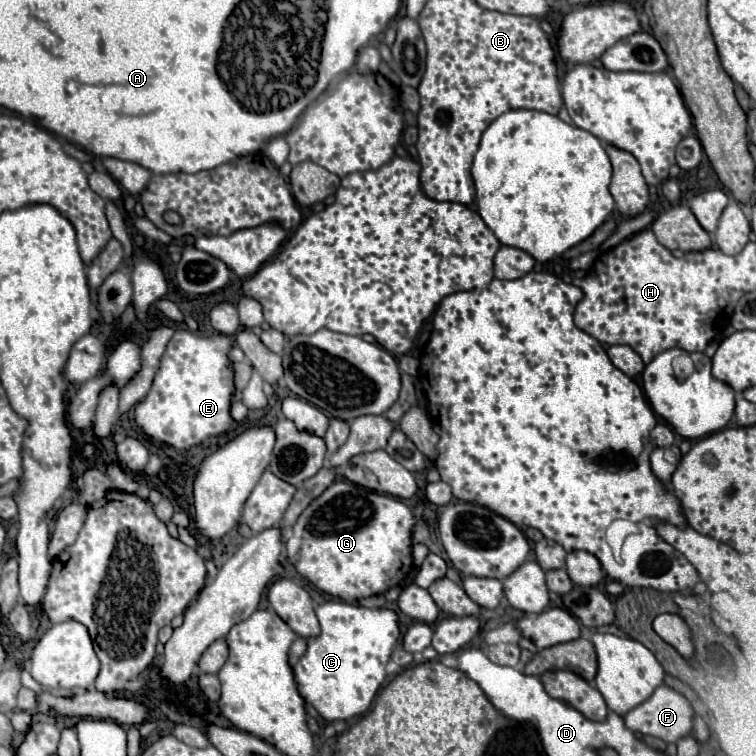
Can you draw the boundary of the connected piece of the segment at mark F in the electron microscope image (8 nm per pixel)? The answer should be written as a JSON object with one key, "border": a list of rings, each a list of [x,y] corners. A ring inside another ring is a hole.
{"border":[[[662,684],[646,702],[632,708],[624,716],[624,722],[632,732],[676,742],[692,732],[692,718],[694,710],[688,700]]]}

